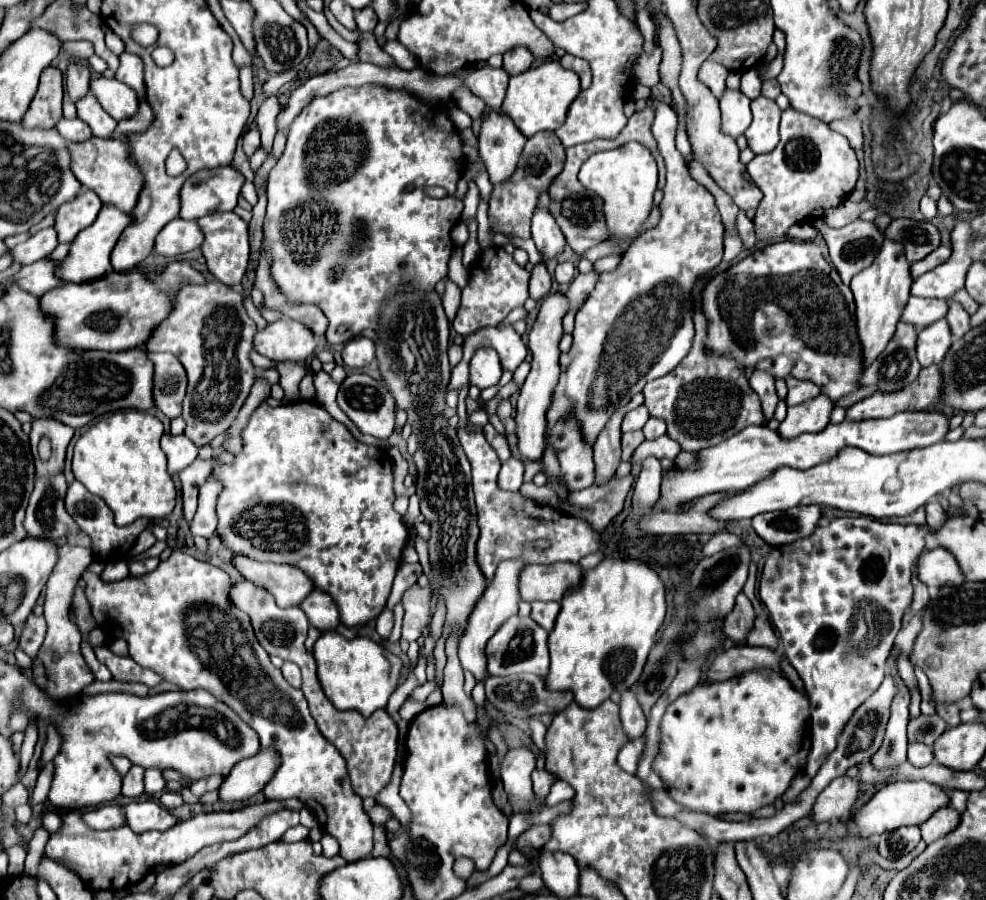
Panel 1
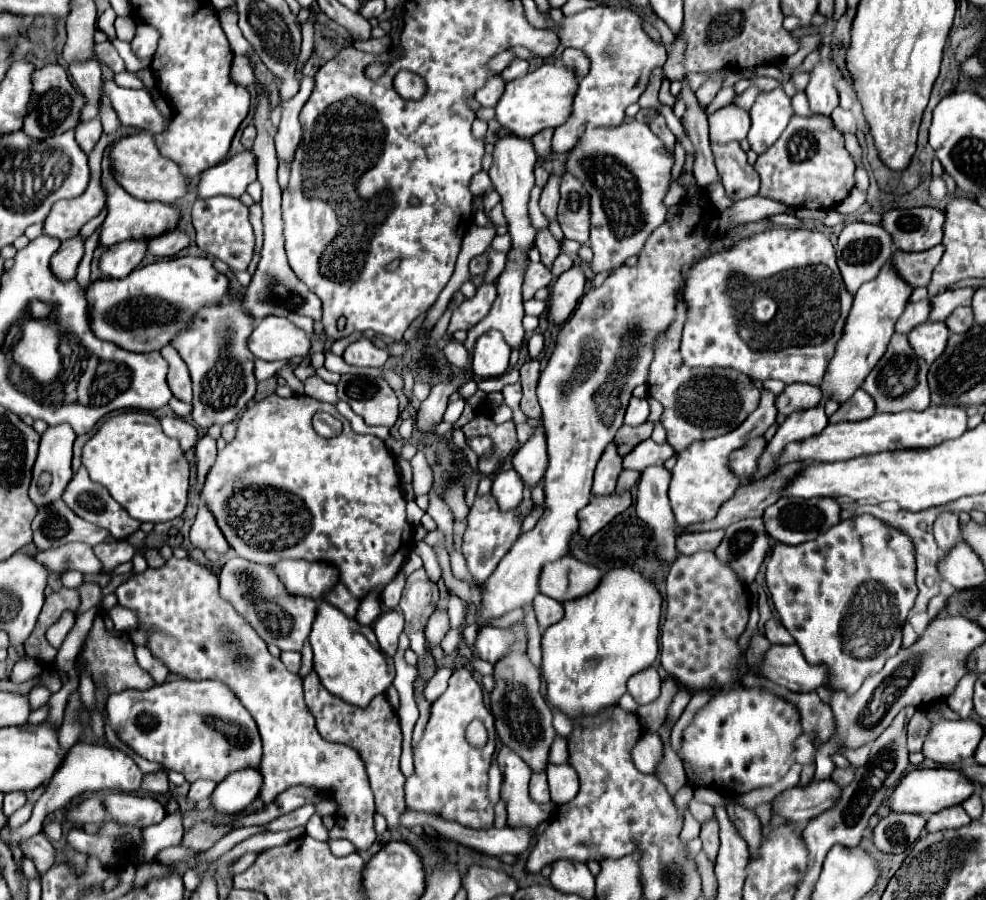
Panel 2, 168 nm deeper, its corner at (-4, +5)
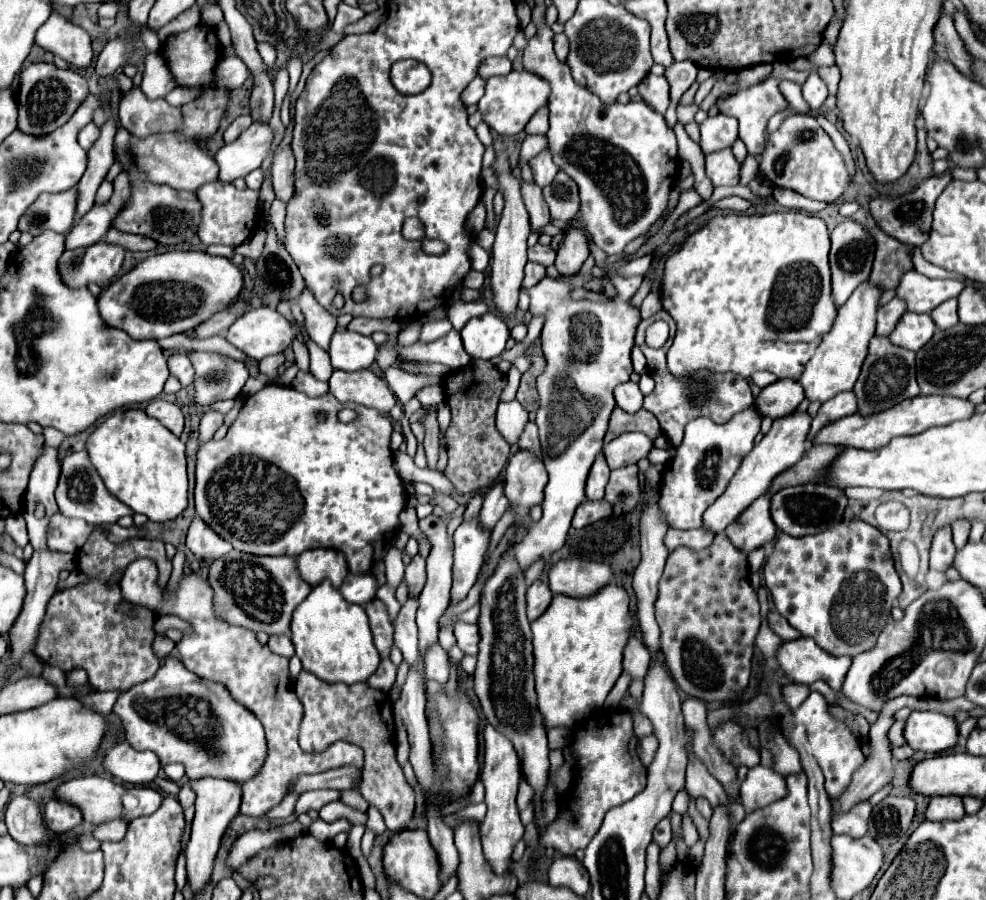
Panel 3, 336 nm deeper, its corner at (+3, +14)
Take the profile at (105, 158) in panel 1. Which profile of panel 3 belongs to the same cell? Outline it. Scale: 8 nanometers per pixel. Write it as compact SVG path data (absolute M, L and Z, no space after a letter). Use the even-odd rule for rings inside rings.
M174 132L170 134L152 134L148 138L132 138L130 152L134 154L136 166L140 172L146 174L148 182L152 184L166 184L174 190L188 190L196 192L204 182L214 182L218 176L218 168L212 156L206 150L190 140L180 140Z

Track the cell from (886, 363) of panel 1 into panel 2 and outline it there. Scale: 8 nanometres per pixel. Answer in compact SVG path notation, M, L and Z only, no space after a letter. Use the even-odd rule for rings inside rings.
M895 333L889 341L885 355L873 367L873 371L863 381L863 389L875 399L877 413L899 413L899 411L923 411L929 407L929 387L927 387L929 365L915 355L907 335Z

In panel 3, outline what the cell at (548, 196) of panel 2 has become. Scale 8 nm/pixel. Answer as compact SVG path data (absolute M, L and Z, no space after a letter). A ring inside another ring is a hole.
M542 150L536 158L530 160L530 168L532 168L532 174L534 174L534 182L544 188L548 184L552 184L554 176L558 174L558 168L556 164L552 162L552 156L548 150Z

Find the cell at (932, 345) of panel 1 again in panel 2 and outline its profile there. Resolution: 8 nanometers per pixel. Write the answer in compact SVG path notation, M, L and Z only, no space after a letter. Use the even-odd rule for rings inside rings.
M927 321L927 323L917 325L907 337L909 337L913 351L919 357L923 357L927 363L933 363L943 353L945 345L947 345L949 329L941 321L937 321L937 323Z

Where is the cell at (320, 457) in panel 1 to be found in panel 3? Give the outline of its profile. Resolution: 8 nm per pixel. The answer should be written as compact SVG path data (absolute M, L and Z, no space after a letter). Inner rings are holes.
M268 384L266 388L262 388L260 392L252 394L246 398L238 418L234 420L234 424L228 428L228 434L222 440L210 440L206 444L200 446L198 450L198 464L196 464L196 490L194 490L194 498L196 498L196 514L208 524L212 526L212 530L222 536L226 542L230 542L236 550L240 552L248 552L248 554L258 554L258 556L278 556L278 554L286 554L286 556L298 556L302 550L310 550L310 548L334 548L344 552L346 560L348 560L348 570L350 574L364 574L372 568L374 562L374 542L378 540L392 540L396 530L398 530L398 514L402 512L402 508L406 506L406 490L402 488L402 480L400 476L394 472L392 468L392 450L390 450L390 434L392 434L392 422L388 416L372 410L372 408L362 408L358 404L342 404L338 402L332 394L320 396L320 398L310 398L290 386L276 386L276 384ZM342 408L352 408L358 416L356 420L344 424L338 420L338 412ZM316 412L326 412L326 420L318 422L316 420ZM224 498L220 510L218 510L218 500Z

